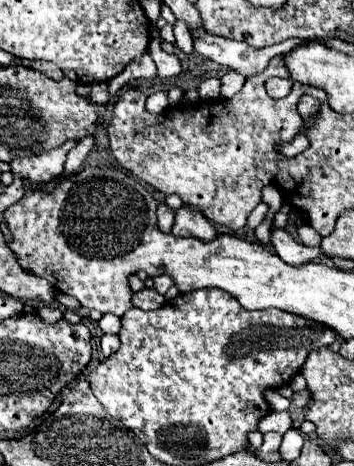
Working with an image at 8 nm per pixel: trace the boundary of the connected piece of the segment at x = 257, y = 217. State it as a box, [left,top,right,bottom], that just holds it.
[247,202,268,230]

